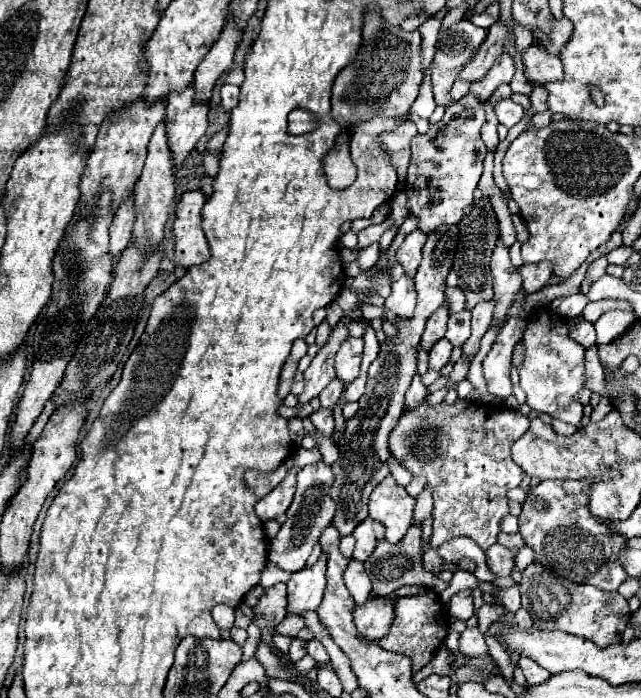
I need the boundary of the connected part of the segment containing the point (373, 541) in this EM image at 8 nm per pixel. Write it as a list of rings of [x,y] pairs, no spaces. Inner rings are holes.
[[[366,518],[362,524],[358,524],[352,536],[356,538],[356,548],[354,548],[352,558],[364,562],[372,554],[376,544],[384,538],[384,524],[380,524],[378,520]]]

